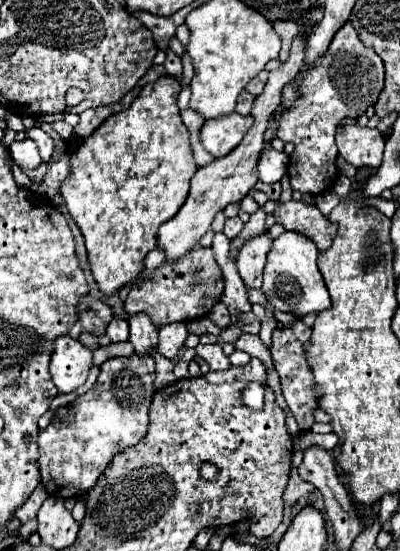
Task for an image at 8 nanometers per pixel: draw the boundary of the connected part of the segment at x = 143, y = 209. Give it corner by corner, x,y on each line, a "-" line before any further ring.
172,76
146,84
128,110
110,116
110,120
98,126
94,134
84,140
78,152
70,156
72,170
60,186
60,194
84,236
92,276
100,292
106,296
118,292
122,286
140,276
146,254
156,248
160,224
170,220
170,216
174,216
174,212
178,212
178,208
186,202
190,178
198,170
190,148
188,128
182,124
178,114
178,88
180,82

